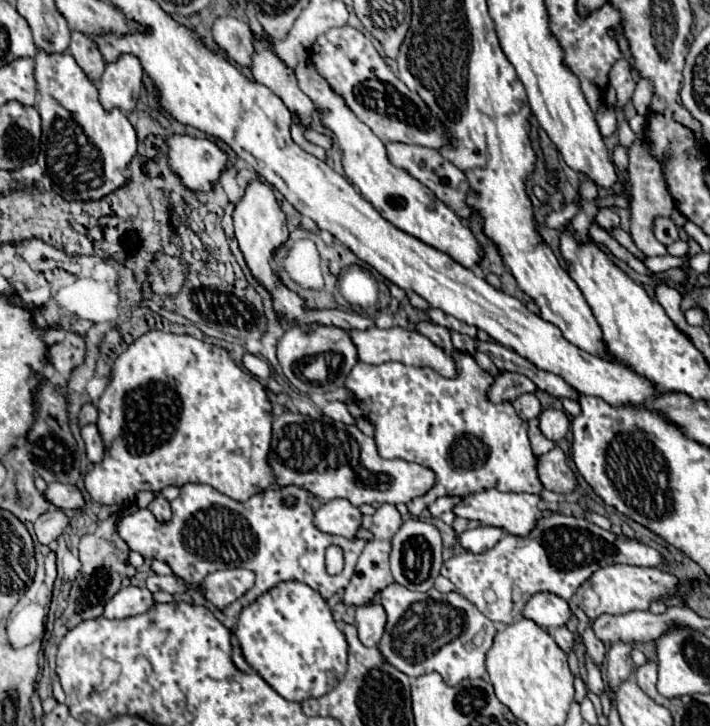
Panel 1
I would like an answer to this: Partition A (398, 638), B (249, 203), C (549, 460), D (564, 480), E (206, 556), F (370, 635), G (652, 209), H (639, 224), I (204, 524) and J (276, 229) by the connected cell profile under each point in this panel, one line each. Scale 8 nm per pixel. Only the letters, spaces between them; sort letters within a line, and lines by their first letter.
A
B J
C D
E I
F
G H

